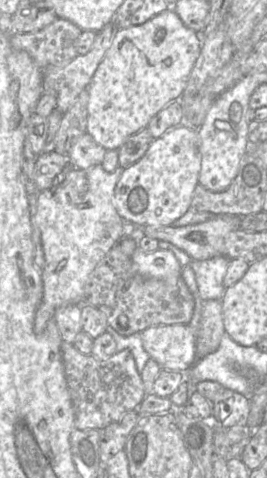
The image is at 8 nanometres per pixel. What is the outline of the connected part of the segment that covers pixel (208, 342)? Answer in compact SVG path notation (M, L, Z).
M221 300L203 301L201 320L196 334L196 361L216 351L224 333Z

